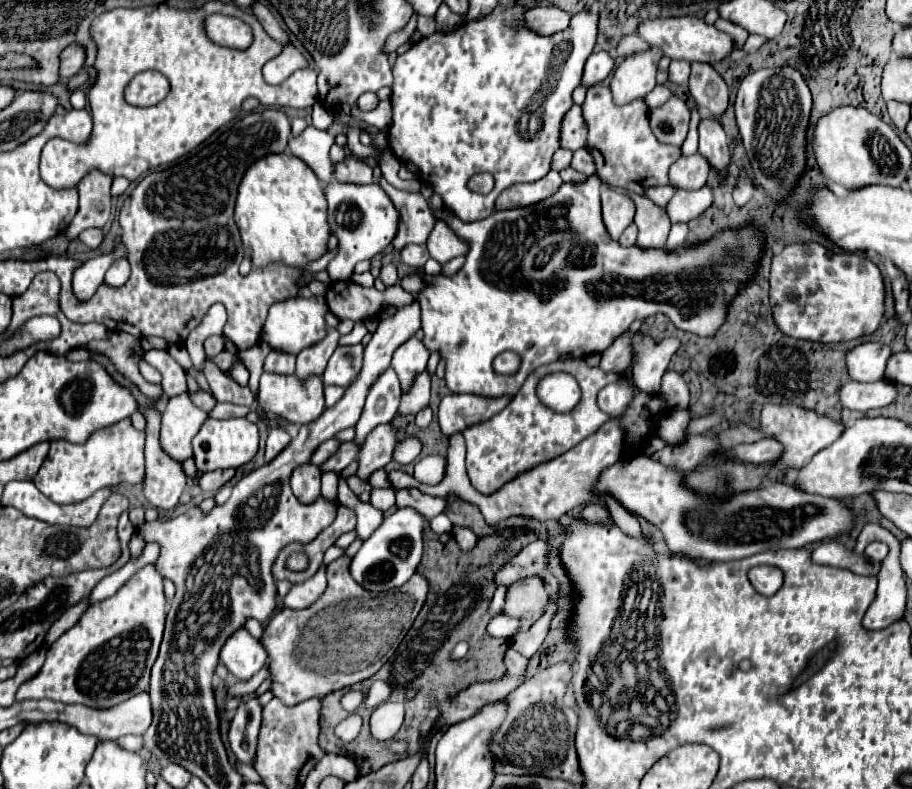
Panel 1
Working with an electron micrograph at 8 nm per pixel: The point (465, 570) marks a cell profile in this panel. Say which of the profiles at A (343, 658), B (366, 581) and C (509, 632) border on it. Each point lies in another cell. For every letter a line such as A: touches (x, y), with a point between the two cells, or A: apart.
A: touches (414, 619)
B: touches (423, 548)
C: touches (494, 635)

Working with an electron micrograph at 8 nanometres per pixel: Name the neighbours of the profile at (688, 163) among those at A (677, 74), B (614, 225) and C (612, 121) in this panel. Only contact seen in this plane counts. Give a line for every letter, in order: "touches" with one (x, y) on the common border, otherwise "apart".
A: apart
B: apart
C: touches (670, 167)

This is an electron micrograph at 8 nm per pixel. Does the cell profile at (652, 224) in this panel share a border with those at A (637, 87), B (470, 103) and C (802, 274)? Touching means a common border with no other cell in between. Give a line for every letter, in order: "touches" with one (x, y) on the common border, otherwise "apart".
A: apart
B: apart
C: apart

